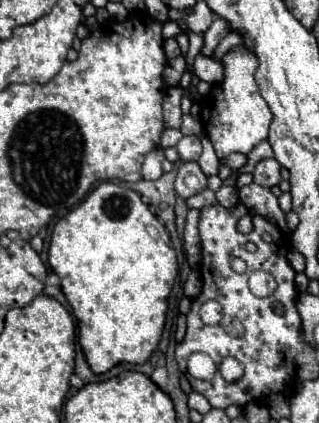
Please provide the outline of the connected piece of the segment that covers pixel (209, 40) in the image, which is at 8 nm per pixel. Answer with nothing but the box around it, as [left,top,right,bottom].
[200,17,228,57]

